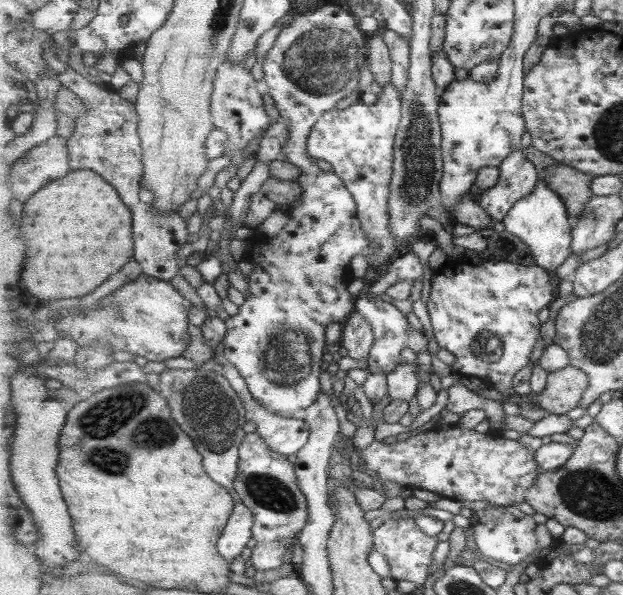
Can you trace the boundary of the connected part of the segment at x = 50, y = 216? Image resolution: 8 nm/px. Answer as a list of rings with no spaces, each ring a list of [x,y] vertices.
[[[73,170],[68,176],[65,178],[61,178],[55,180],[55,182],[50,182],[43,188],[43,190],[39,190],[31,200],[28,200],[26,203],[22,204],[20,208],[25,206],[25,216],[23,216],[23,238],[25,238],[25,242],[27,242],[27,246],[29,246],[29,252],[27,252],[27,262],[25,262],[25,270],[23,270],[23,282],[25,282],[25,286],[27,286],[27,290],[33,294],[33,296],[37,296],[37,299],[41,301],[54,301],[61,300],[61,298],[82,298],[83,296],[93,292],[95,288],[99,288],[103,282],[107,282],[107,278],[109,276],[113,276],[113,274],[117,274],[121,268],[123,268],[129,261],[133,260],[135,257],[135,247],[136,242],[133,240],[134,238],[134,217],[132,212],[123,204],[123,200],[121,200],[122,195],[119,196],[117,194],[117,189],[105,179],[102,178],[101,175],[96,174],[94,170]]]

